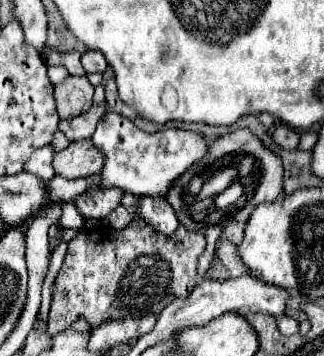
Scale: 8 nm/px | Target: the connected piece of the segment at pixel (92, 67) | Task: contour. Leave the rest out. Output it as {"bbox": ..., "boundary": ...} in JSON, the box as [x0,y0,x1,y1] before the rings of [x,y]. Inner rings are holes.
{"bbox":[81,50,107,74],"boundary":[[[87,50],[81,54],[81,64],[85,68],[85,72],[97,72],[101,74],[107,68],[107,60],[99,50]]]}

